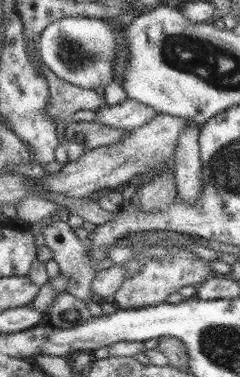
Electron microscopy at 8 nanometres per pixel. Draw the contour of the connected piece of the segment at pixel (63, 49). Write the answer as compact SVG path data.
M70 16L48 24L40 34L37 46L41 61L53 74L69 84L93 90L111 84L115 78L113 62L119 52L119 37L106 21Z

